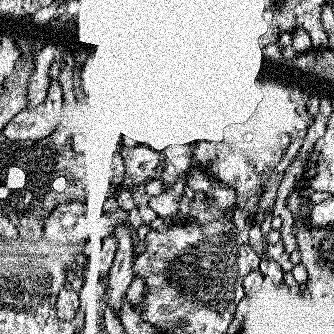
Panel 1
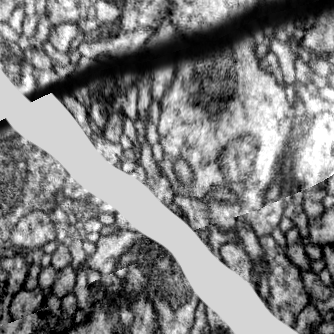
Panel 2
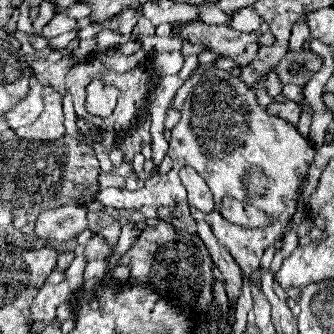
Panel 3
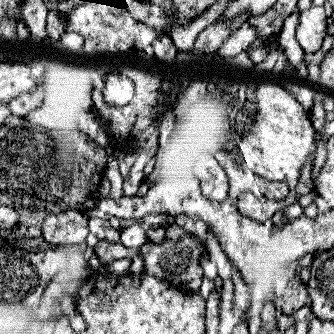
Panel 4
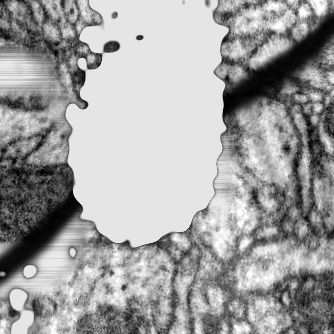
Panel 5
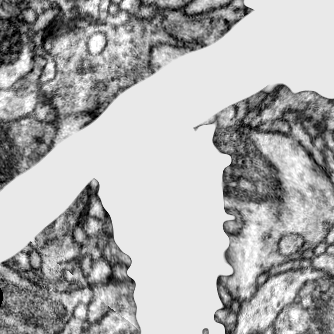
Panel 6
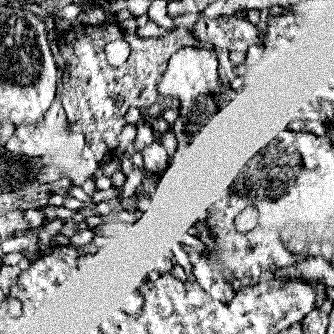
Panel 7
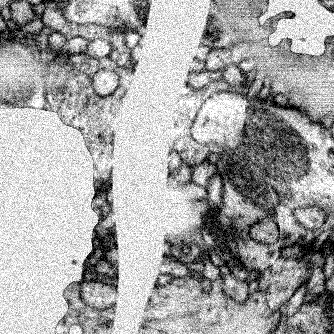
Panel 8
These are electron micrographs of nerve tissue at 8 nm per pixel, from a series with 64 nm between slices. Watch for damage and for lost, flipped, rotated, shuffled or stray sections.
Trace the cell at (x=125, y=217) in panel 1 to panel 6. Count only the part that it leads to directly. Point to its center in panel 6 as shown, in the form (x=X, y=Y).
(x=57, y=252)

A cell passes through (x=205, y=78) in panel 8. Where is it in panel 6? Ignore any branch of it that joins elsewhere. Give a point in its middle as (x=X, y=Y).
(x=120, y=18)

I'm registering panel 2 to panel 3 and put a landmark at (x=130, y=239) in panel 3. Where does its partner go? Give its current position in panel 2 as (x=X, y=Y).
(x=94, y=246)

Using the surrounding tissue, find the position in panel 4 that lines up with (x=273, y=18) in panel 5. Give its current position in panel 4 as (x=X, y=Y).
(x=251, y=5)

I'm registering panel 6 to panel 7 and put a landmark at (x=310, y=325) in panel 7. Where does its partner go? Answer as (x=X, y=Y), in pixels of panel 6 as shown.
(x=291, y=316)

